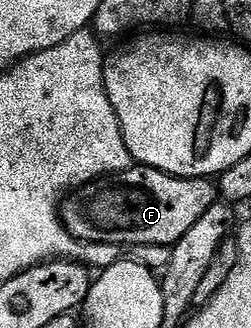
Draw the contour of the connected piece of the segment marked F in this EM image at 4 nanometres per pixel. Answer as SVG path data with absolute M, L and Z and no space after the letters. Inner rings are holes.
M130 167L127 172L119 172L90 184L84 184L61 201L59 219L76 240L86 240L89 244L163 244L172 246L180 242L187 230L206 214L218 199L219 192L214 181L199 176L172 176L154 168Z

